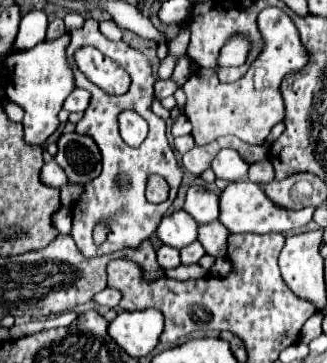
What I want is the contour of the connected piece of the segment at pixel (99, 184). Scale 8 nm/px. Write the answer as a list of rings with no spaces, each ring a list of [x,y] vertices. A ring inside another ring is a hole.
[[[89,17],[81,29],[71,31],[69,35],[71,35],[71,43],[67,45],[67,61],[69,61],[69,67],[71,67],[73,75],[75,75],[75,87],[91,91],[89,109],[85,111],[83,119],[77,123],[75,131],[91,135],[95,139],[95,143],[99,145],[99,151],[101,151],[101,157],[103,157],[101,175],[95,177],[89,183],[89,187],[85,187],[79,203],[75,205],[75,219],[73,219],[71,237],[75,239],[77,247],[83,251],[83,255],[95,257],[95,255],[121,251],[125,247],[137,247],[143,239],[151,237],[151,233],[159,227],[159,221],[163,219],[165,211],[171,207],[171,203],[173,203],[173,199],[177,195],[183,171],[181,171],[181,167],[177,163],[177,157],[175,157],[175,153],[173,153],[173,149],[171,149],[171,145],[167,141],[165,121],[151,111],[155,79],[153,79],[153,73],[151,73],[151,67],[149,67],[147,59],[137,49],[129,47],[125,41],[115,43],[111,39],[105,39],[105,35],[99,31],[99,23],[93,17]],[[81,45],[97,47],[105,57],[111,57],[119,67],[123,67],[131,75],[131,87],[129,87],[129,91],[125,95],[109,95],[109,93],[105,93],[103,89],[99,89],[95,83],[91,83],[75,67],[73,51],[77,47],[81,47]],[[127,109],[139,113],[149,123],[149,135],[141,143],[141,147],[129,147],[119,135],[117,117],[119,117],[121,111],[127,111]],[[151,173],[161,175],[169,183],[169,199],[165,203],[153,205],[153,203],[149,203],[145,199],[145,181],[147,181],[147,177]],[[99,219],[109,219],[111,223],[109,223],[109,235],[107,235],[105,243],[95,245],[93,237],[91,237],[91,231],[93,231],[93,225]]]

